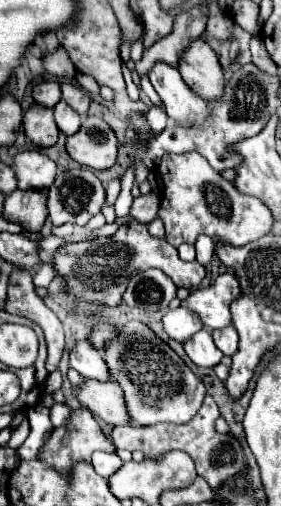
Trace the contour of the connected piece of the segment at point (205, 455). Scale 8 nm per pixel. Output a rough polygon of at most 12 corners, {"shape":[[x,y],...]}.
{"shape":[[206,394],[182,426],[116,426],[112,442],[150,458],[184,450],[212,490],[246,470],[240,444],[214,430]]}

